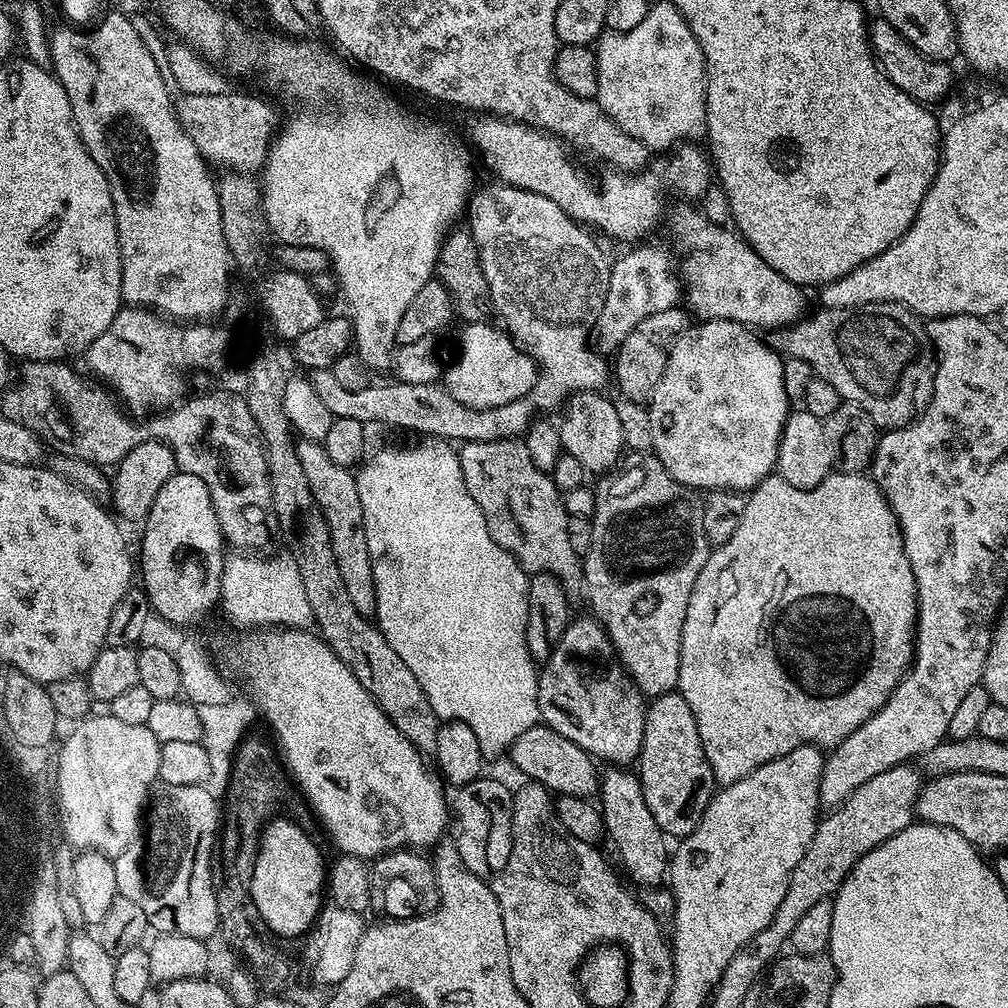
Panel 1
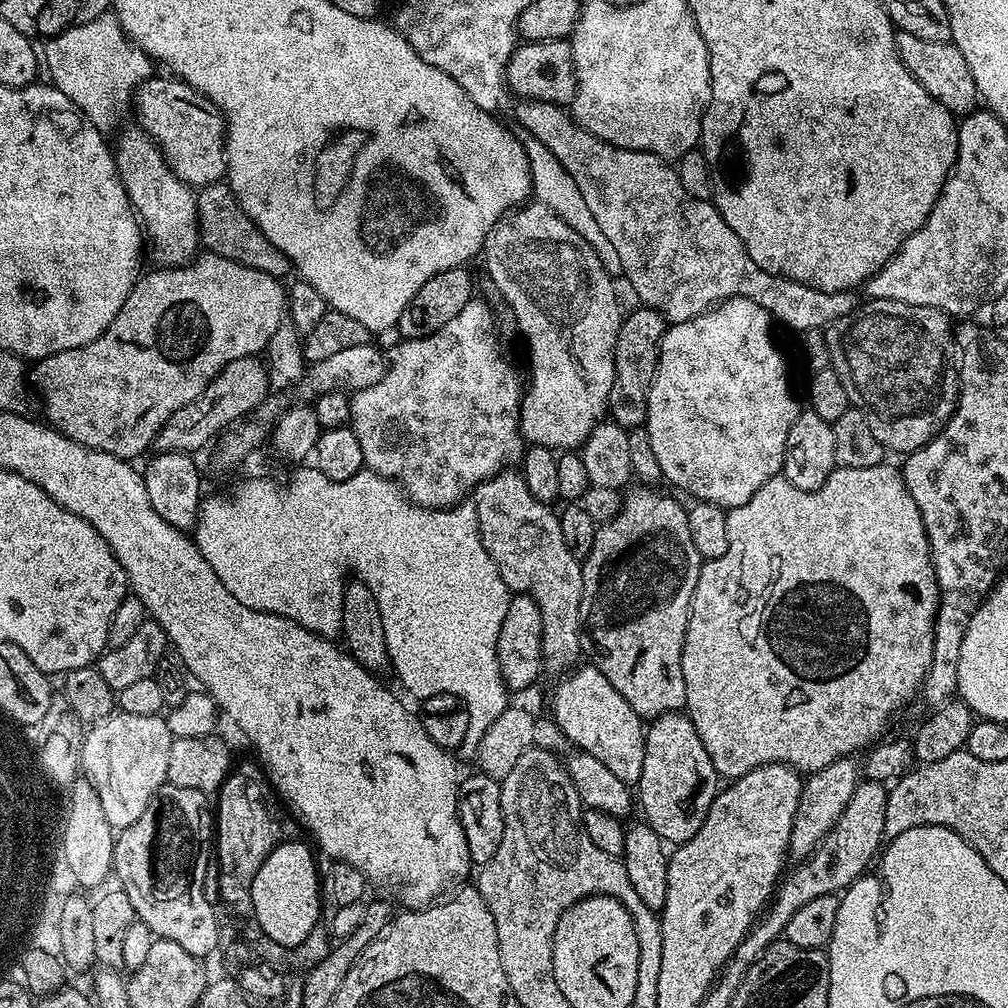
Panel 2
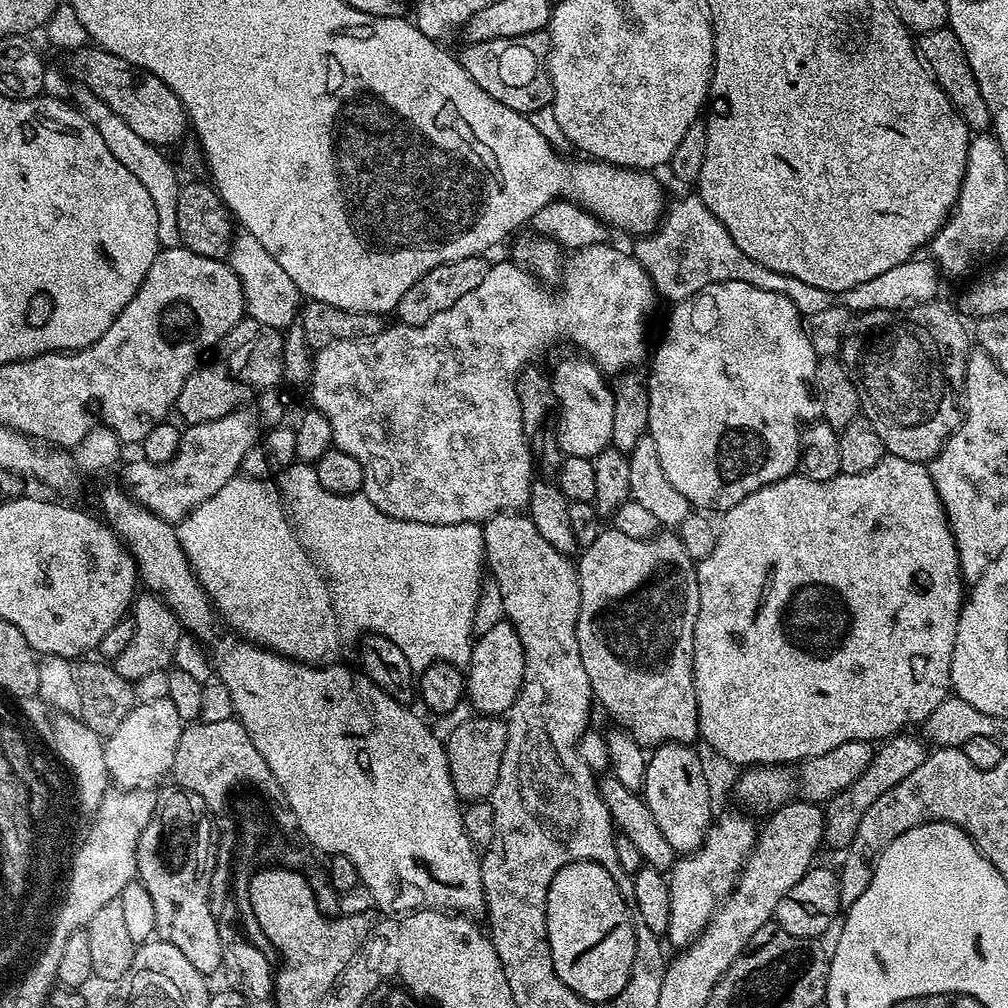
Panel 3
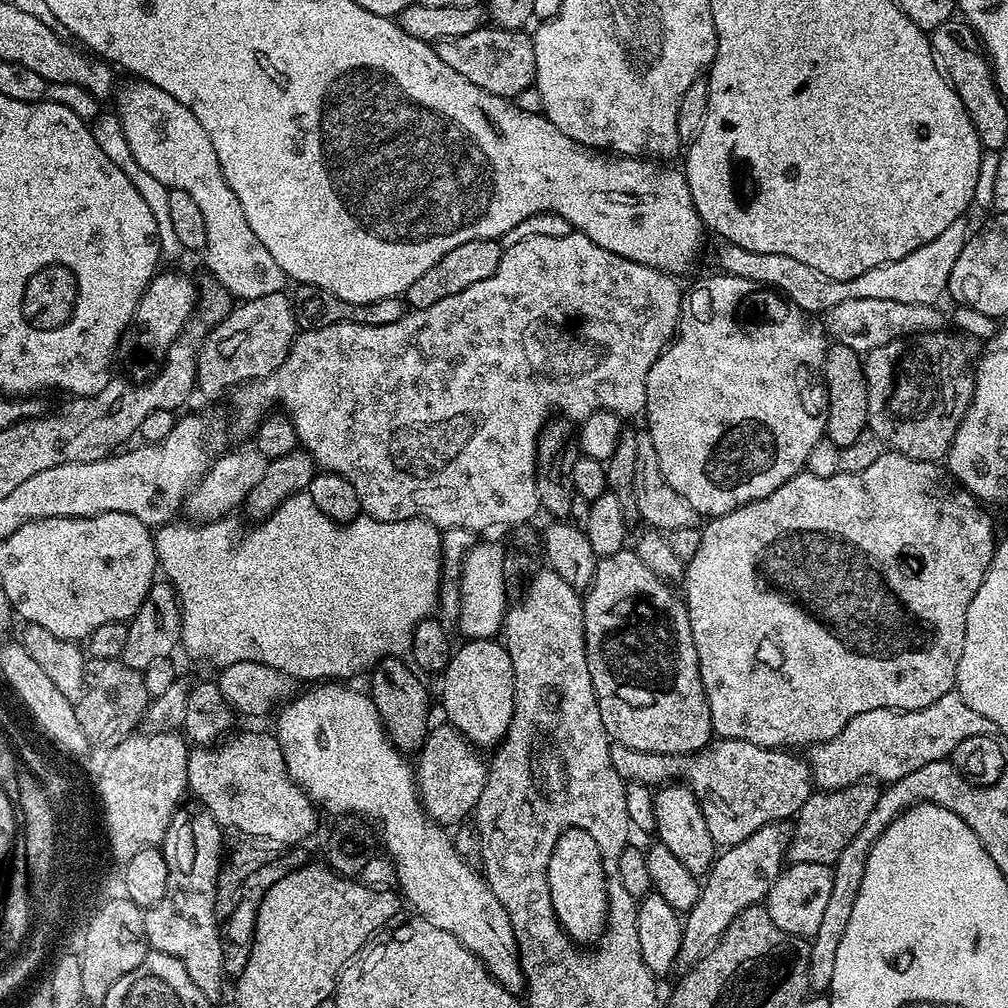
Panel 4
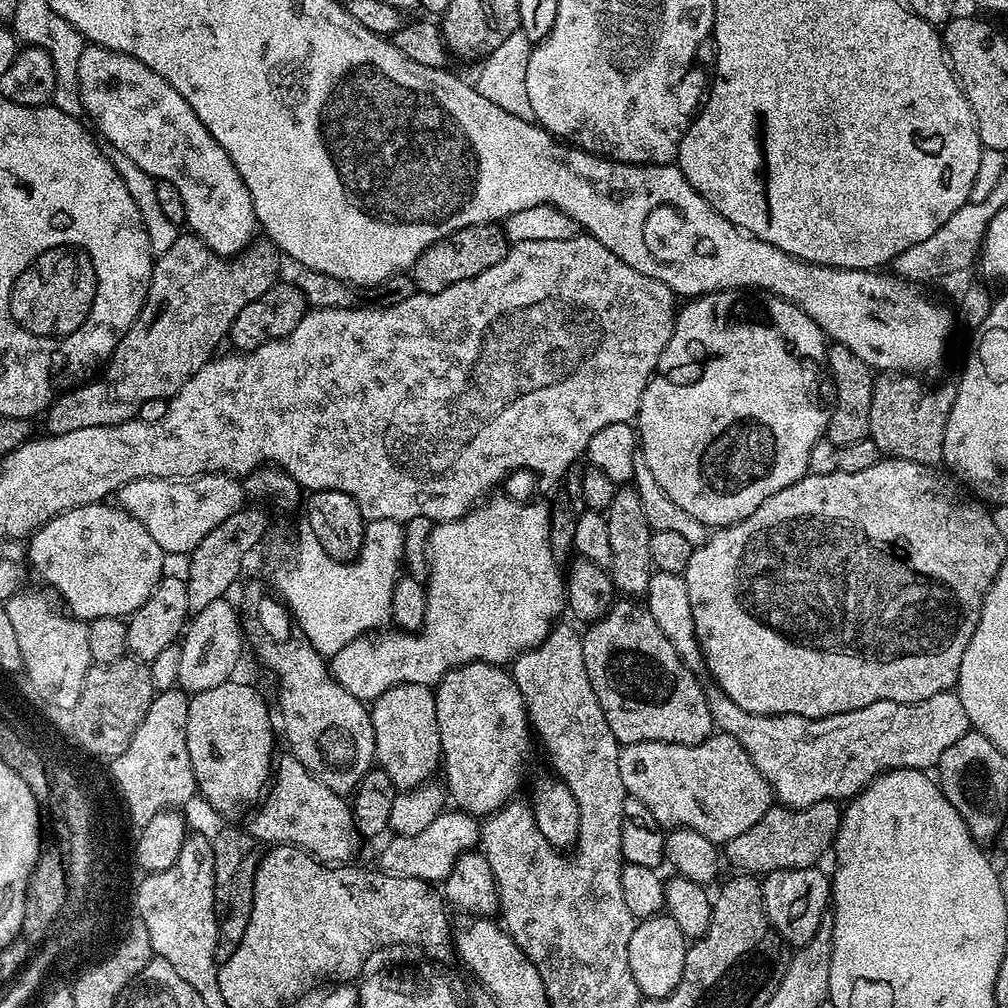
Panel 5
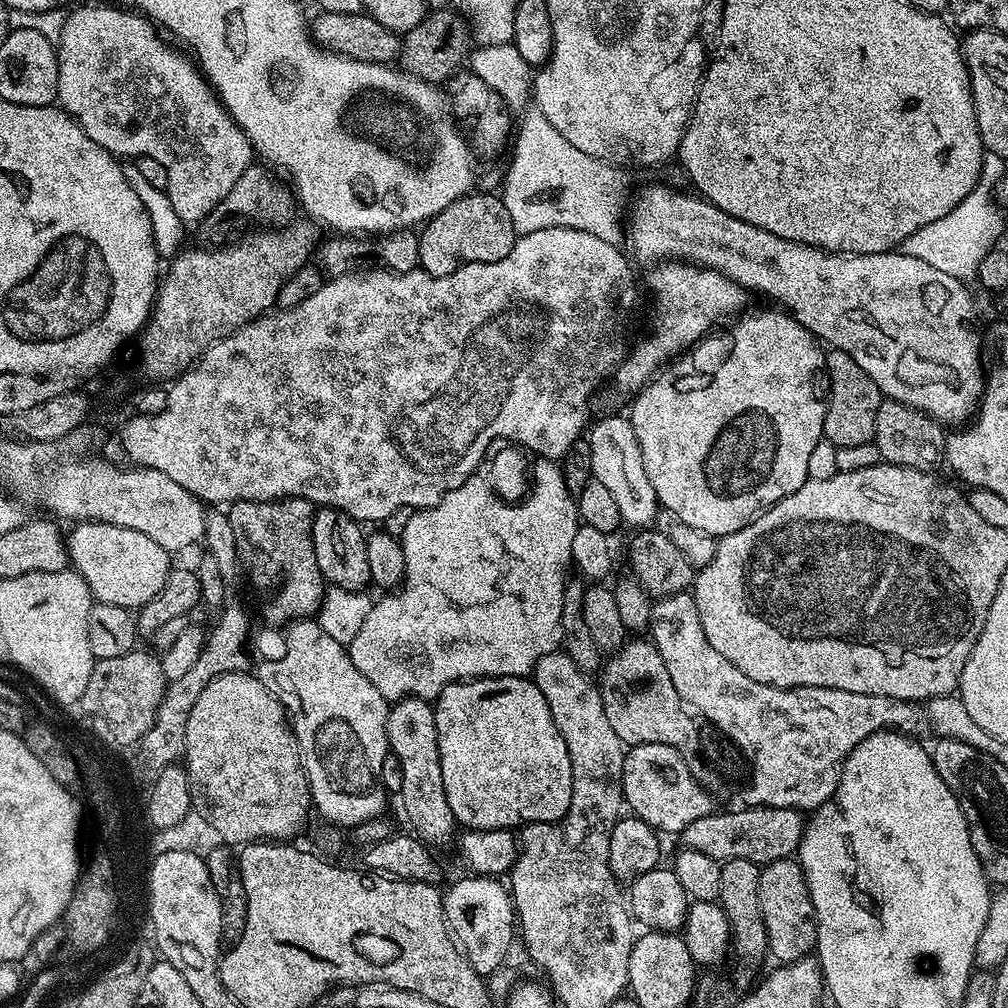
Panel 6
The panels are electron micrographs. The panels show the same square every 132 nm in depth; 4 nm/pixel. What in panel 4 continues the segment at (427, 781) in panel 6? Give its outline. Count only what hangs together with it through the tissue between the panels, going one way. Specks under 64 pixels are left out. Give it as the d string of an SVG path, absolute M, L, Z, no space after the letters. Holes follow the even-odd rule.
M386 656L375 664L370 672L370 677L372 676L370 695L380 715L380 721L388 731L388 737L392 739L392 745L405 754L416 754L424 745L430 727L428 692L424 689L423 682L419 680L421 677L407 663L404 665L404 662L399 656Z

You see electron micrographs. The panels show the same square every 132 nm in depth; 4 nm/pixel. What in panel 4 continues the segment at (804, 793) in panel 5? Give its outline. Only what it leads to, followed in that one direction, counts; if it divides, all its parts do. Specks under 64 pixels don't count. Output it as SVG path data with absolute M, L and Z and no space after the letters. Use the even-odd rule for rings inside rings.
M953 690L938 698L938 702L930 702L930 706L919 710L866 710L866 714L850 718L842 734L821 744L811 745L807 749L806 759L808 769L812 771L813 785L817 789L833 792L851 784L871 780L891 782L906 778L906 774L919 770L929 762L949 759L954 746L959 746L965 738L975 736L999 737L1000 731L998 726L994 726L994 722L990 722L990 718L982 718L978 710L970 710L959 692Z

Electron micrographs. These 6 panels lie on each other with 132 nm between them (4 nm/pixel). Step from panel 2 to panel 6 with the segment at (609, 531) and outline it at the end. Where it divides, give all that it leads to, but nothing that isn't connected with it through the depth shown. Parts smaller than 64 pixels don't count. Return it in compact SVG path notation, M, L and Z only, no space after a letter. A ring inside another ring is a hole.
M629 639L611 653L598 673L598 687L602 706L606 706L606 718L625 746L665 744L674 746L684 760L692 757L700 733L697 717L686 707L678 690L674 690L666 662L662 662L662 654L658 654L651 639Z

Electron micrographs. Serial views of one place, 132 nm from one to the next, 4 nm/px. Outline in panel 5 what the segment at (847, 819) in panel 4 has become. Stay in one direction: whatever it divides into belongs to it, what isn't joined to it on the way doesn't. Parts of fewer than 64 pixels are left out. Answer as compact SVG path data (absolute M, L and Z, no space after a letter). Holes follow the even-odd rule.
M823 800L805 808L774 806L746 834L729 840L723 845L722 856L733 864L733 869L744 874L767 874L791 868L810 868L819 865L824 851L831 849L840 829L842 808L837 801Z

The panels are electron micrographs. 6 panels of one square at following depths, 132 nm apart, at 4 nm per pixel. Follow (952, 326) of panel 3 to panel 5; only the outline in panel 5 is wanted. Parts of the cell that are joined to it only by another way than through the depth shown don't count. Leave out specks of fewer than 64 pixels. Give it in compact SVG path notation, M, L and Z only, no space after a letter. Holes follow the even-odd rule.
M880 374L875 377L870 398L868 436L885 457L919 464L939 465L944 458L942 442L946 422L956 401L956 384L927 384L916 374Z

